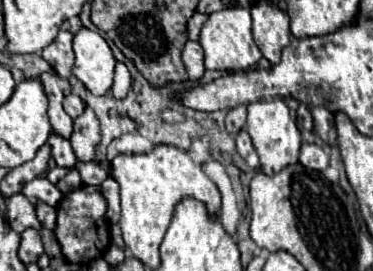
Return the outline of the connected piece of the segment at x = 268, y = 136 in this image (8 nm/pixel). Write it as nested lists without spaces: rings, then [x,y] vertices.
[[[271,101],[271,103],[251,103],[247,105],[247,133],[253,139],[255,151],[259,153],[261,169],[263,173],[279,173],[285,165],[293,165],[293,161],[299,161],[299,149],[301,149],[301,133],[295,125],[295,121],[289,115],[289,107],[285,101]]]

